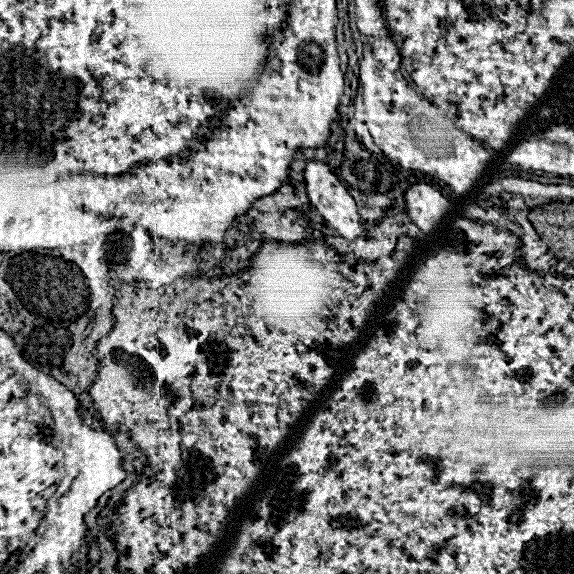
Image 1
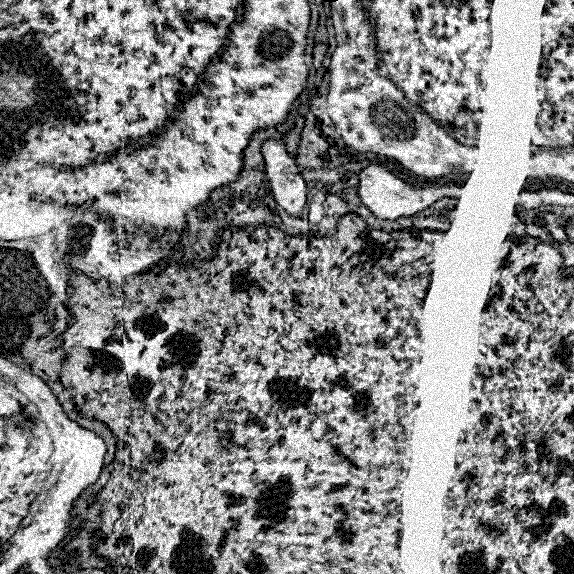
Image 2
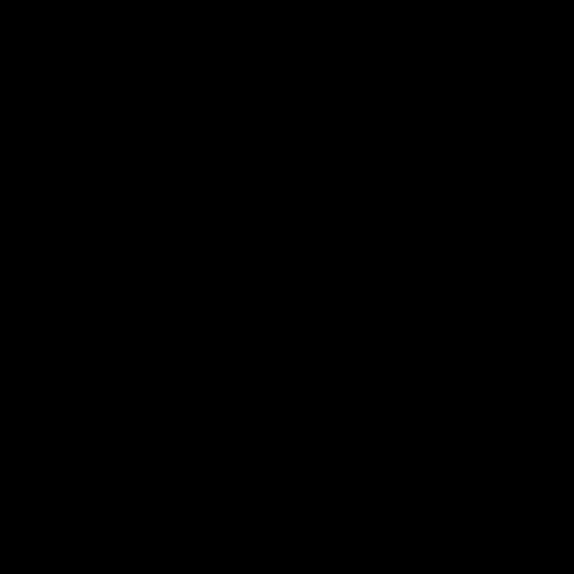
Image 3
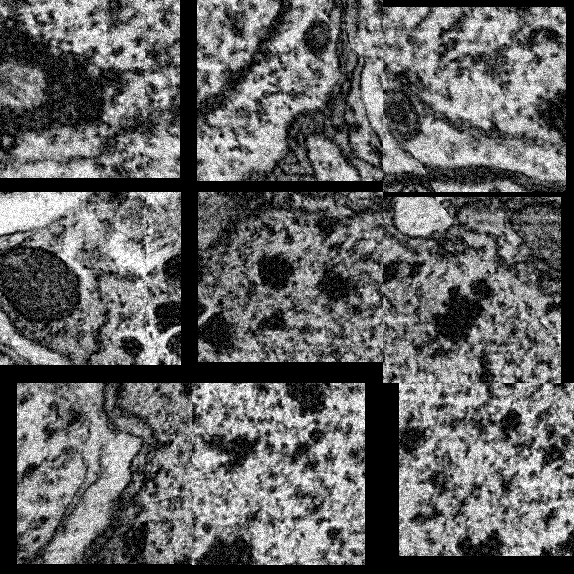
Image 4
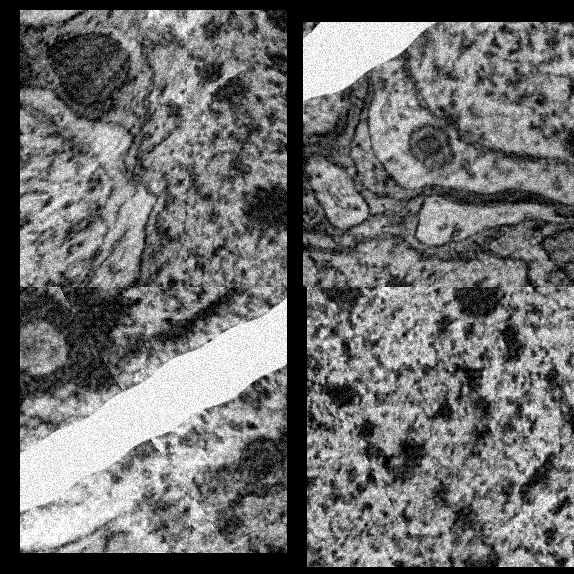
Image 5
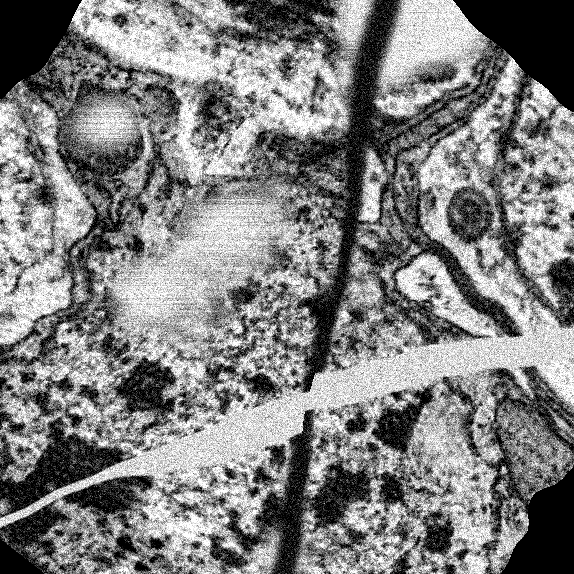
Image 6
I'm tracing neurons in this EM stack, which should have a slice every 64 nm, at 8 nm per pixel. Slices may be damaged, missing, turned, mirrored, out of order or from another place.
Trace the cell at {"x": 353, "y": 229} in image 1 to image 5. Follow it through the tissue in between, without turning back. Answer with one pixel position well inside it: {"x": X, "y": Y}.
{"x": 344, "y": 206}

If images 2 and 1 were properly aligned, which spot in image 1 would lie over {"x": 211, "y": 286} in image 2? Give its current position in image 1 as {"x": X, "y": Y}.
{"x": 241, "y": 294}

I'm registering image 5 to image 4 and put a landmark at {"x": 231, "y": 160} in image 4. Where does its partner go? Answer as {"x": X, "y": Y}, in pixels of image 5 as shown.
{"x": 240, "y": 436}

